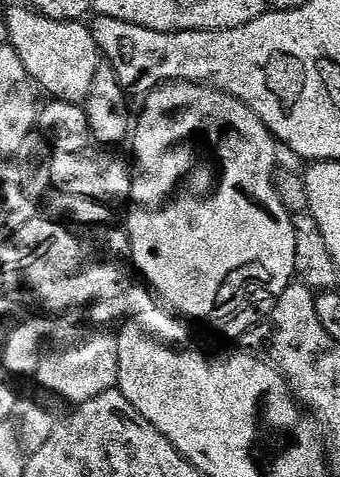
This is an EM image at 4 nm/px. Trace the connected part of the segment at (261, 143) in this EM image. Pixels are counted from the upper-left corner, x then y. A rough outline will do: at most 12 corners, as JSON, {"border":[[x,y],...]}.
{"border":[[204,84],[132,132],[161,307],[241,338],[295,279],[275,139]]}

